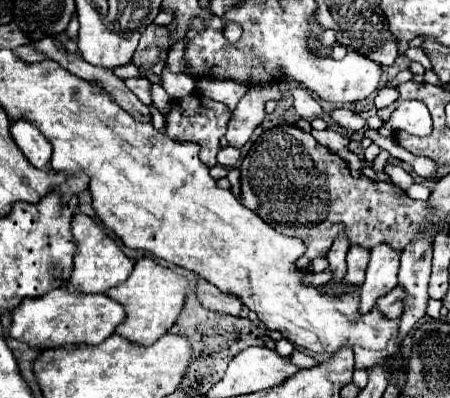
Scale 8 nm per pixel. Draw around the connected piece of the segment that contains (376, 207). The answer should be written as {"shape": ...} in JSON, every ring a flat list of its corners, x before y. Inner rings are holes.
{"shape":[[284,124,278,128,266,130,250,148,250,154,242,160,242,204,254,210,270,228,298,236,308,244,306,254,298,260,300,268,310,266,316,256,326,256,334,238,338,234,346,234,350,244,362,244,366,248,374,248,380,242,388,242,394,250,402,252,410,240,424,236,420,232,420,224,426,216,426,202,412,200,402,188,394,186,392,182,358,182,350,176,348,164,328,148,320,146,312,134]]}

